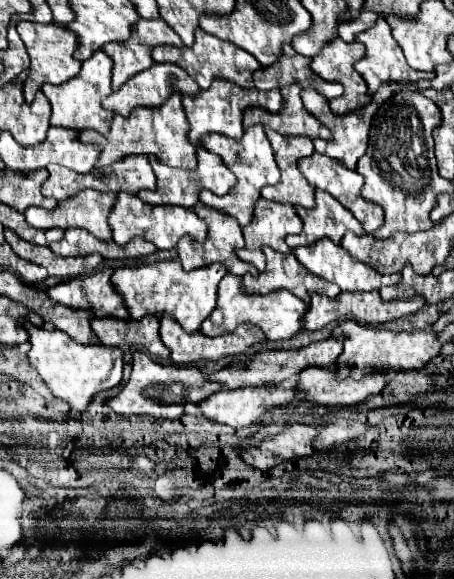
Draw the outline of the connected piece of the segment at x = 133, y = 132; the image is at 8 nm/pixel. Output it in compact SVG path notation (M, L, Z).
M170 97L160 109L134 109L130 113L130 117L120 117L120 115L116 114L110 127L110 133L106 137L100 137L96 131L88 129L80 131L78 139L84 141L84 143L100 145L100 157L98 157L96 167L112 165L112 163L120 161L126 155L154 155L162 165L178 167L178 169L194 169L196 167L196 145L192 145L186 139L186 133L188 133L188 121L184 117L184 109L182 109L182 103L180 103L180 97Z

